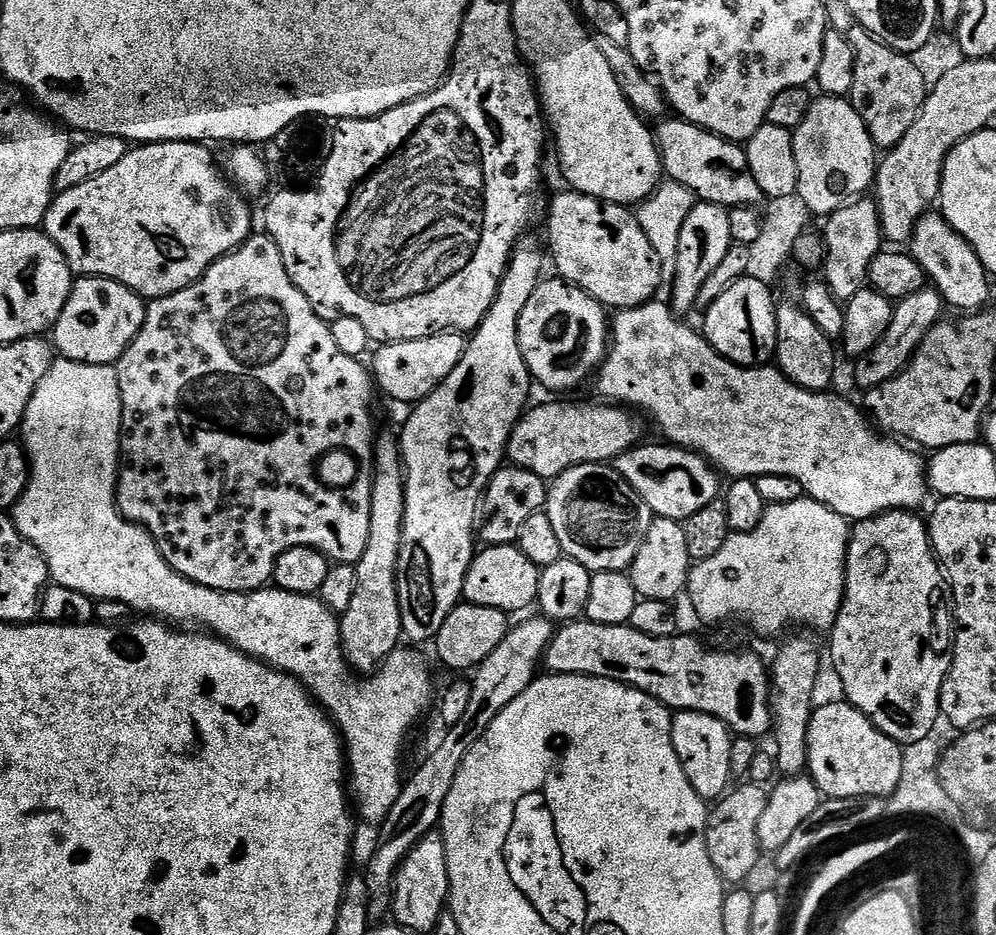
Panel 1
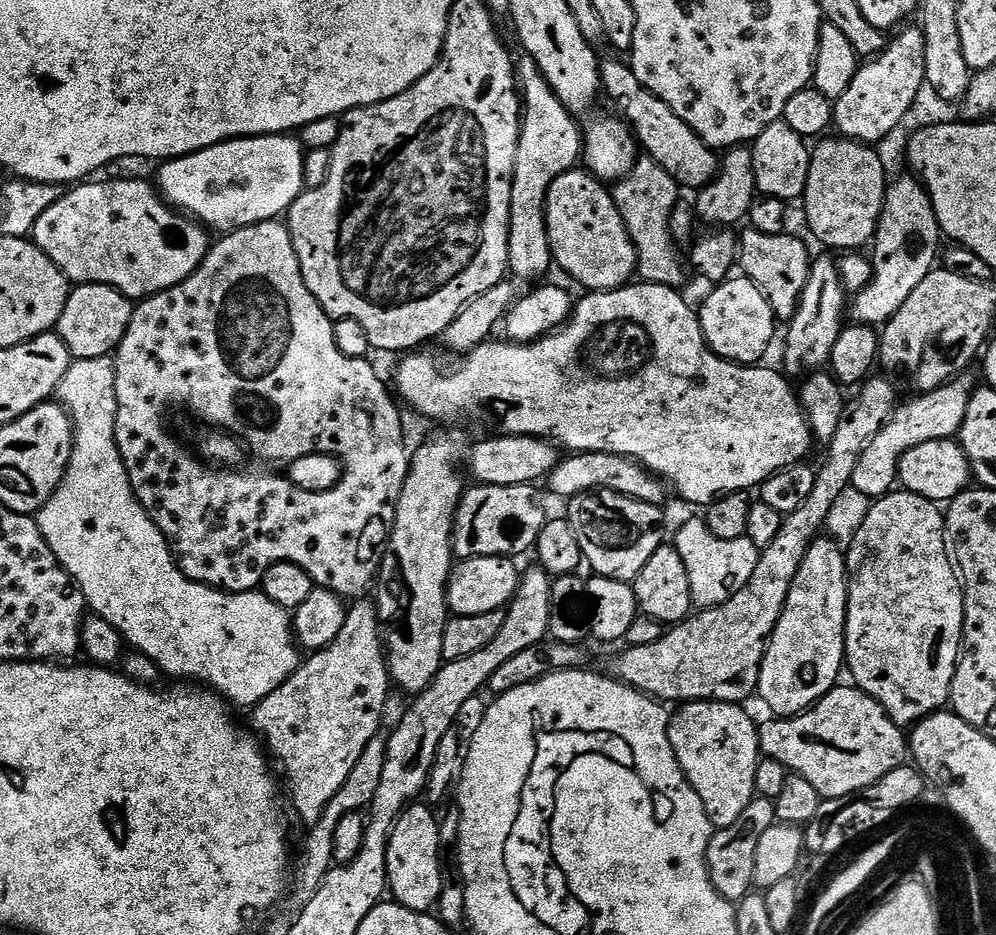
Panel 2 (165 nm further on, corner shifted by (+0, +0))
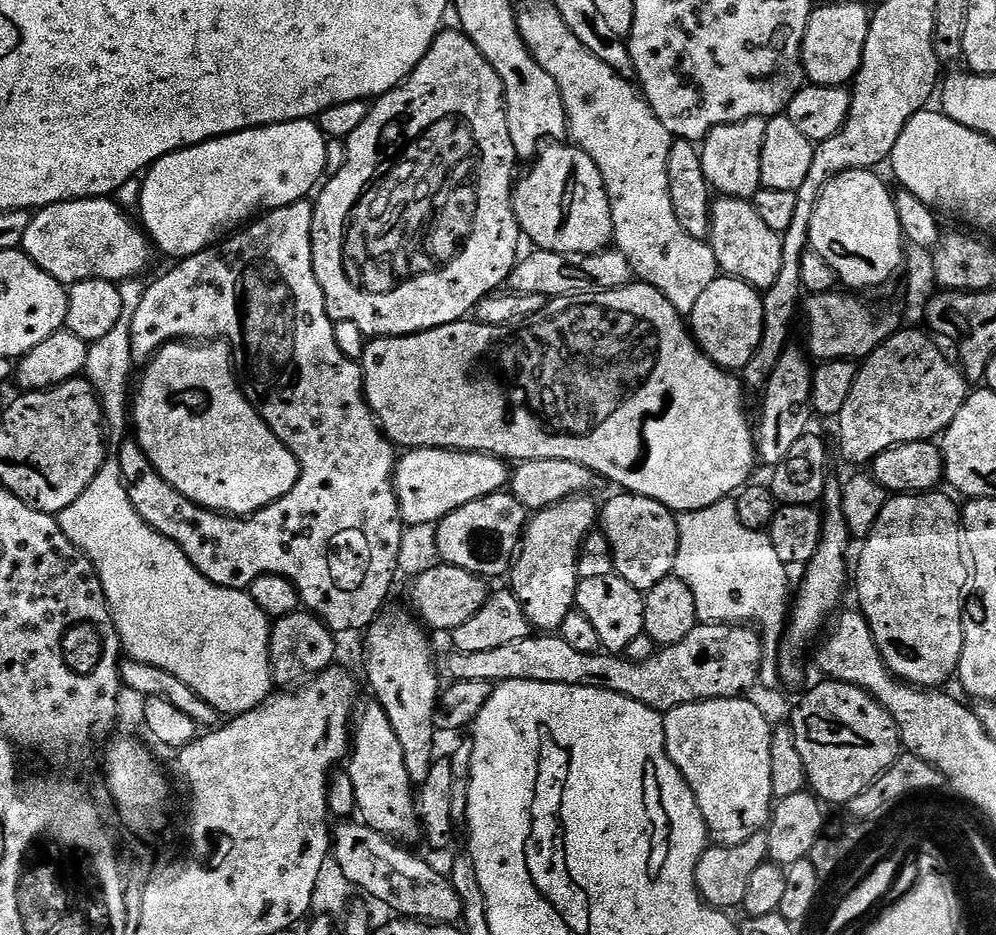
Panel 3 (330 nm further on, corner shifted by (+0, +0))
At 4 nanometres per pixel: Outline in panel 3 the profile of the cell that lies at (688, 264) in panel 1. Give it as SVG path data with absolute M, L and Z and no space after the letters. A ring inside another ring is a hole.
M763 116L746 118L742 122L723 124L710 130L702 141L700 157L702 158L702 174L706 174L706 182L713 193L720 196L737 196L739 200L751 200L760 193L762 182L762 141L766 138L768 120Z

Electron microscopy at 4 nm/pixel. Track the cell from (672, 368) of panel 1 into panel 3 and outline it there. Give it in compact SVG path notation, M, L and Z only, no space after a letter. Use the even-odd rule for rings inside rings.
M633 282L624 288L618 290L610 290L602 294L582 294L581 296L557 296L549 299L548 305L542 310L538 310L533 316L527 316L521 320L515 320L509 324L478 324L475 319L465 318L447 324L446 326L438 326L431 328L425 332L415 332L409 336L381 336L372 338L364 345L364 358L362 361L364 370L364 399L372 408L372 415L380 421L380 427L384 429L384 435L392 441L393 445L399 446L404 450L413 448L451 448L454 452L485 452L491 456L499 456L505 462L519 462L522 460L561 460L562 462L578 462L578 466L586 466L597 477L609 480L612 484L617 484L617 489L623 490L625 493L634 496L645 496L651 500L662 502L662 506L666 506L672 513L679 514L682 512L693 512L694 510L702 510L706 506L714 506L720 500L729 499L733 494L739 493L740 489L745 487L753 479L752 471L758 465L758 457L756 455L756 437L754 435L754 420L748 417L748 406L744 402L744 392L746 388L739 379L736 380L731 371L720 368L709 356L705 356L700 350L700 345L696 343L689 325L686 323L685 317L678 314L678 310L674 310L671 302L654 286L643 282Z

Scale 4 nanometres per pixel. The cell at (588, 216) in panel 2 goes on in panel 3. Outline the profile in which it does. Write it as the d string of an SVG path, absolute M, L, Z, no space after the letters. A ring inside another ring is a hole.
M568 142L549 143L541 147L529 168L532 169L524 177L521 175L515 181L512 190L512 209L516 215L516 221L520 223L521 233L527 239L529 236L536 243L535 247L539 251L558 254L590 254L605 251L613 243L610 202L606 194L606 186L602 182L602 174L598 174L598 166L590 162L590 158L581 148Z

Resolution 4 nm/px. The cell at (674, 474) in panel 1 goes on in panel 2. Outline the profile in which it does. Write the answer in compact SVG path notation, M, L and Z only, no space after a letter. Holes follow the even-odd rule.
M578 452L565 457L565 460L563 457L557 463L555 470L546 480L546 484L552 487L552 492L556 496L571 498L583 492L598 492L605 488L647 504L660 506L665 503L663 501L664 491L666 492L664 481L653 476L648 469L630 458L605 452Z

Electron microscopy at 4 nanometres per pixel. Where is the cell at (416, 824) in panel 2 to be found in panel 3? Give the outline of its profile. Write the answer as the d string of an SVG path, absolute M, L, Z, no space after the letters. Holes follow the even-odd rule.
M374 698L359 705L354 716L354 735L350 740L350 759L346 771L354 784L354 798L359 819L397 842L408 842L418 836L414 786L406 774L398 734L386 718L386 710Z

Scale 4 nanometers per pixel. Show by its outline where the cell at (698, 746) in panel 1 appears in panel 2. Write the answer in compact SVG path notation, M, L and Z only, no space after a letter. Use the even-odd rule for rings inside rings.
M694 700L677 708L680 709L674 712L674 715L668 721L668 737L670 738L670 746L674 746L674 754L684 771L684 777L690 782L690 786L694 786L698 798L702 798L702 806L706 806L706 814L710 818L713 829L734 826L734 821L742 814L742 810L746 810L746 806L750 806L750 802L757 799L756 787L754 786L754 770L758 770L758 762L762 759L757 721L754 722L748 717L748 712L744 709L747 707L740 704L727 704L721 700Z

